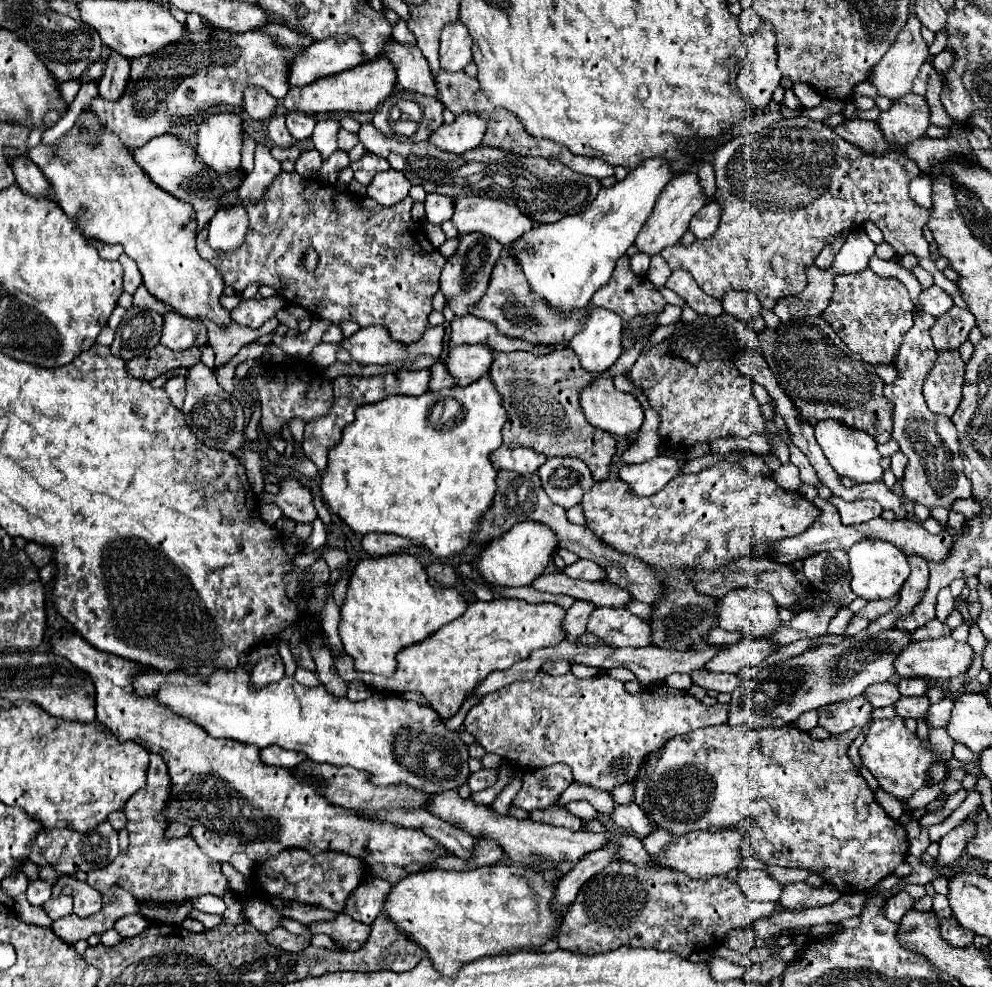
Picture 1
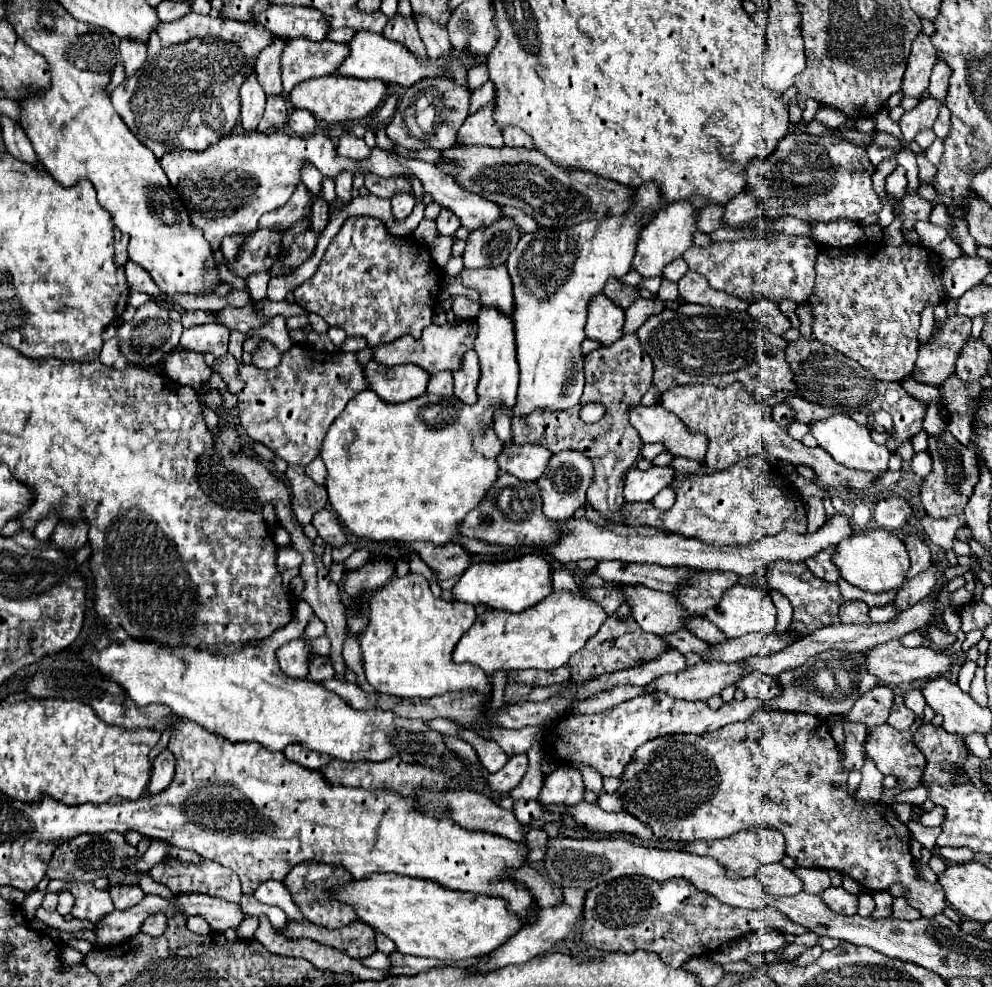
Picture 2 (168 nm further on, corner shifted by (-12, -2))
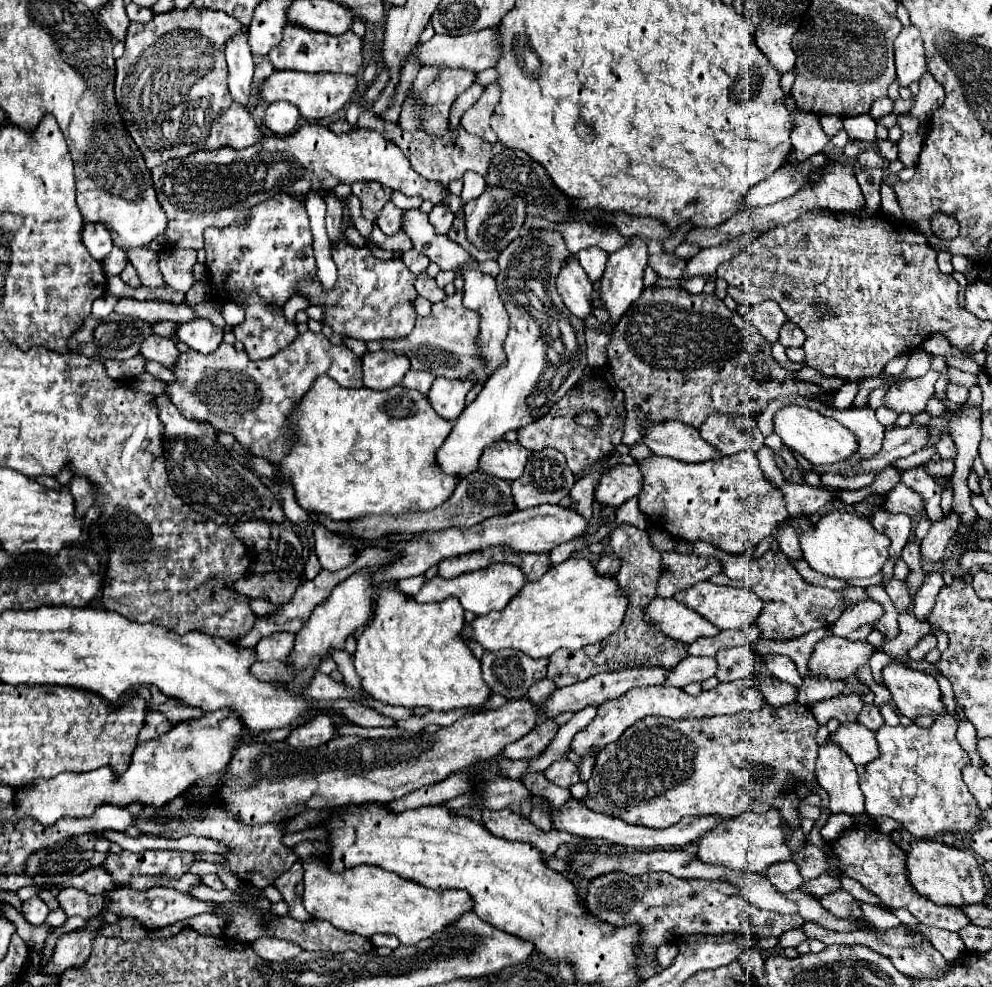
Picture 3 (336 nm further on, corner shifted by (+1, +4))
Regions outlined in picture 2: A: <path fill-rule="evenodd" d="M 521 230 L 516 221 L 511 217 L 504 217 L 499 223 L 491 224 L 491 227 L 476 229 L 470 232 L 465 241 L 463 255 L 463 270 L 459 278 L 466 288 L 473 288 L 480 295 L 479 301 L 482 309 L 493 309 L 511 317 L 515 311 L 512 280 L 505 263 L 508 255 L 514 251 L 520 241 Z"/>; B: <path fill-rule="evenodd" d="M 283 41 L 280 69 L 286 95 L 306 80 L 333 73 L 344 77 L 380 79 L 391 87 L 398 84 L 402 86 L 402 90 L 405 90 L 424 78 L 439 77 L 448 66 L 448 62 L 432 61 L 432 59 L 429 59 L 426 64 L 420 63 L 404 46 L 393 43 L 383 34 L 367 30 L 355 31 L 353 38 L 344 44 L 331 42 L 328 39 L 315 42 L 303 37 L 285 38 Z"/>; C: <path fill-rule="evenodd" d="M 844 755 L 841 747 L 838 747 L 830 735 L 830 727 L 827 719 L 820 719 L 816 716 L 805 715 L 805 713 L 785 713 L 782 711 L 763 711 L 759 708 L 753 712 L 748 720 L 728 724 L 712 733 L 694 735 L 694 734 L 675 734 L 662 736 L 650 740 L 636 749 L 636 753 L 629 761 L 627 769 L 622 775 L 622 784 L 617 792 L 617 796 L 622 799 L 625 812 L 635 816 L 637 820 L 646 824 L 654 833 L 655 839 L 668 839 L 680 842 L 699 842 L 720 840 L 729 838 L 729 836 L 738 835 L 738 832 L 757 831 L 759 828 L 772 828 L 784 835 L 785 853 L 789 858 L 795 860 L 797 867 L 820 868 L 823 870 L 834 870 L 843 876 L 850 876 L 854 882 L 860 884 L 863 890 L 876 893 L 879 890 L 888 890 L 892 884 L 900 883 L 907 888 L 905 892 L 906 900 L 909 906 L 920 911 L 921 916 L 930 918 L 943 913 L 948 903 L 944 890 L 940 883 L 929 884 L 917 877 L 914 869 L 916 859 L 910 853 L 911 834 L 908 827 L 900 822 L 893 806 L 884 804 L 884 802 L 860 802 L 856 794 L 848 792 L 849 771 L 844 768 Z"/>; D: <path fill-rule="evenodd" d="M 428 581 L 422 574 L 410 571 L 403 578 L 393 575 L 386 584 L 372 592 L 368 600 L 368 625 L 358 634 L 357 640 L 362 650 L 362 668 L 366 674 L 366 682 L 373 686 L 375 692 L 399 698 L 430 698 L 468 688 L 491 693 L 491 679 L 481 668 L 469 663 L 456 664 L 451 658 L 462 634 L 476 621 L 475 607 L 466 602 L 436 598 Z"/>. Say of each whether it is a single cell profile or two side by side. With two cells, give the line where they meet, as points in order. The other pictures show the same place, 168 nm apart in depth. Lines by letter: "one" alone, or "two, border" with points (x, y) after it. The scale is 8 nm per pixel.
A: two, border (504, 265), (483, 266), (463, 268)
B: two, border (347, 43), (347, 53), (338, 64), (335, 73)
C: one
D: one

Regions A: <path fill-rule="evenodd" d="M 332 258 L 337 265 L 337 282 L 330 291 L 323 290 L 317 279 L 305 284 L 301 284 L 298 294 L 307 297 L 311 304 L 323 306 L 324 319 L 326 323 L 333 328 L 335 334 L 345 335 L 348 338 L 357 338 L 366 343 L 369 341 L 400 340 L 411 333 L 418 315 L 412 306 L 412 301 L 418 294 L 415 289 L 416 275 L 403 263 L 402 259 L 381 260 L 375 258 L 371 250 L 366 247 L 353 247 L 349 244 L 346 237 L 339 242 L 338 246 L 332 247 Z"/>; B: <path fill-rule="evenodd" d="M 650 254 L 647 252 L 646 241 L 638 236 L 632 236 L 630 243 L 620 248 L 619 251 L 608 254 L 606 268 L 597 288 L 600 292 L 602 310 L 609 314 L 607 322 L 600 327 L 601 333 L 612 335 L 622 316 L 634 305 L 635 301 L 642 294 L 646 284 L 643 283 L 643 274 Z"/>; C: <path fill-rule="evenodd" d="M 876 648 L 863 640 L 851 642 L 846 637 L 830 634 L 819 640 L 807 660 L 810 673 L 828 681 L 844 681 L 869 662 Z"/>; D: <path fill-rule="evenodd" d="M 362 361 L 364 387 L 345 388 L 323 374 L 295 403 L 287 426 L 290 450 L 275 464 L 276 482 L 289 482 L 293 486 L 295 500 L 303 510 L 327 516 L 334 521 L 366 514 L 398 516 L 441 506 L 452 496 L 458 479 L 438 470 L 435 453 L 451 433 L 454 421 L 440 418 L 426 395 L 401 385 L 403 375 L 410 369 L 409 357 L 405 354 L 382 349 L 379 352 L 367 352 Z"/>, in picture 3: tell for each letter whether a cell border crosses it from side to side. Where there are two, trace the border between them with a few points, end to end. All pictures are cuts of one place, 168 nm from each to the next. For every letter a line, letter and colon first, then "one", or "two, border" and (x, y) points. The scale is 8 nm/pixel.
A: one
B: one
C: one
D: two, border (400, 385), (393, 385), (382, 390), (364, 387)

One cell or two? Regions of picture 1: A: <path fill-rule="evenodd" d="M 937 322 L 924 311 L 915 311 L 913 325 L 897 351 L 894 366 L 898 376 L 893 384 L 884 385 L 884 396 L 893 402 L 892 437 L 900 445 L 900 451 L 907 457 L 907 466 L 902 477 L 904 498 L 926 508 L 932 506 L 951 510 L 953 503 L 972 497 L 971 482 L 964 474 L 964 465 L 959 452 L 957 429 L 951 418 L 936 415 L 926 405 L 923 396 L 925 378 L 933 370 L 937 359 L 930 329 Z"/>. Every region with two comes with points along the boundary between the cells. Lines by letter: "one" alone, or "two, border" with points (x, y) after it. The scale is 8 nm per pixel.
A: one

